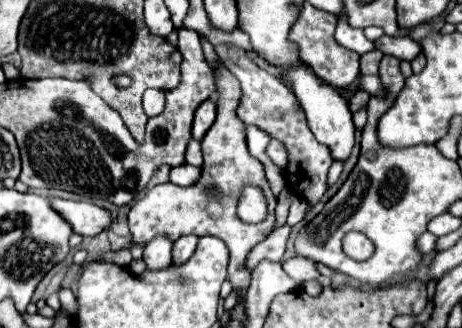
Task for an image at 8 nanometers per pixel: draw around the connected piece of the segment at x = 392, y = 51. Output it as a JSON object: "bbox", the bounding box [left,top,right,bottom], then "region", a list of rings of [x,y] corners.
{"bbox":[374,36,420,60],"region":[[[382,36],[374,40],[374,46],[382,54],[396,56],[398,60],[414,60],[420,52],[420,46],[410,36]]]}

